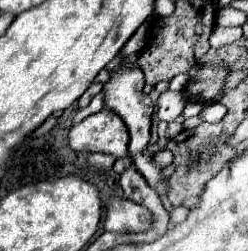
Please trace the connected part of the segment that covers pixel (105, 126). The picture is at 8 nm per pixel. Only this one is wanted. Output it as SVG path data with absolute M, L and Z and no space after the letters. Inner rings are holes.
M100 110L70 130L70 148L80 152L106 152L116 158L128 154L128 130L112 110Z

